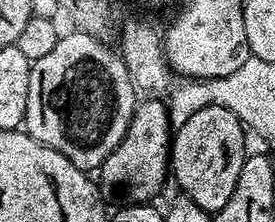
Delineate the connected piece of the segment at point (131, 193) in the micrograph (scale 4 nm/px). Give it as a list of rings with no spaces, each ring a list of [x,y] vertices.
[[[144,99],[132,112],[124,138],[100,164],[98,181],[101,186],[113,185],[121,189],[132,203],[148,203],[164,185],[170,173],[170,150],[174,126],[168,119],[168,107],[160,99]]]

